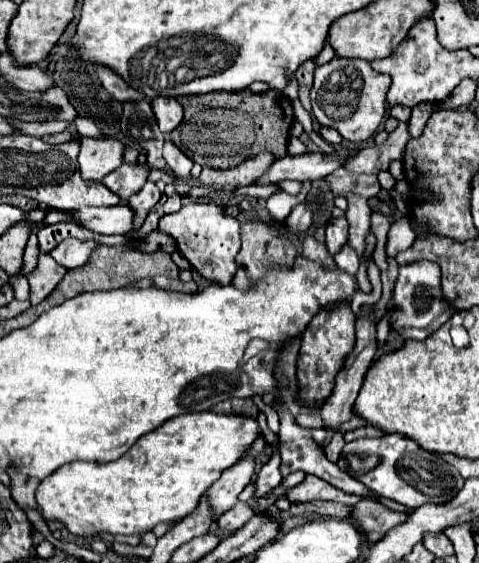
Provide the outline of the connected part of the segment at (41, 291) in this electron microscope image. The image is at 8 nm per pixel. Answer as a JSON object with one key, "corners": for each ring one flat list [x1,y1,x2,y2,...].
{"corners":[[39,253,37,267,27,275,27,281,31,285,31,305,41,303,59,285,65,273,67,269,57,265,47,253]]}

